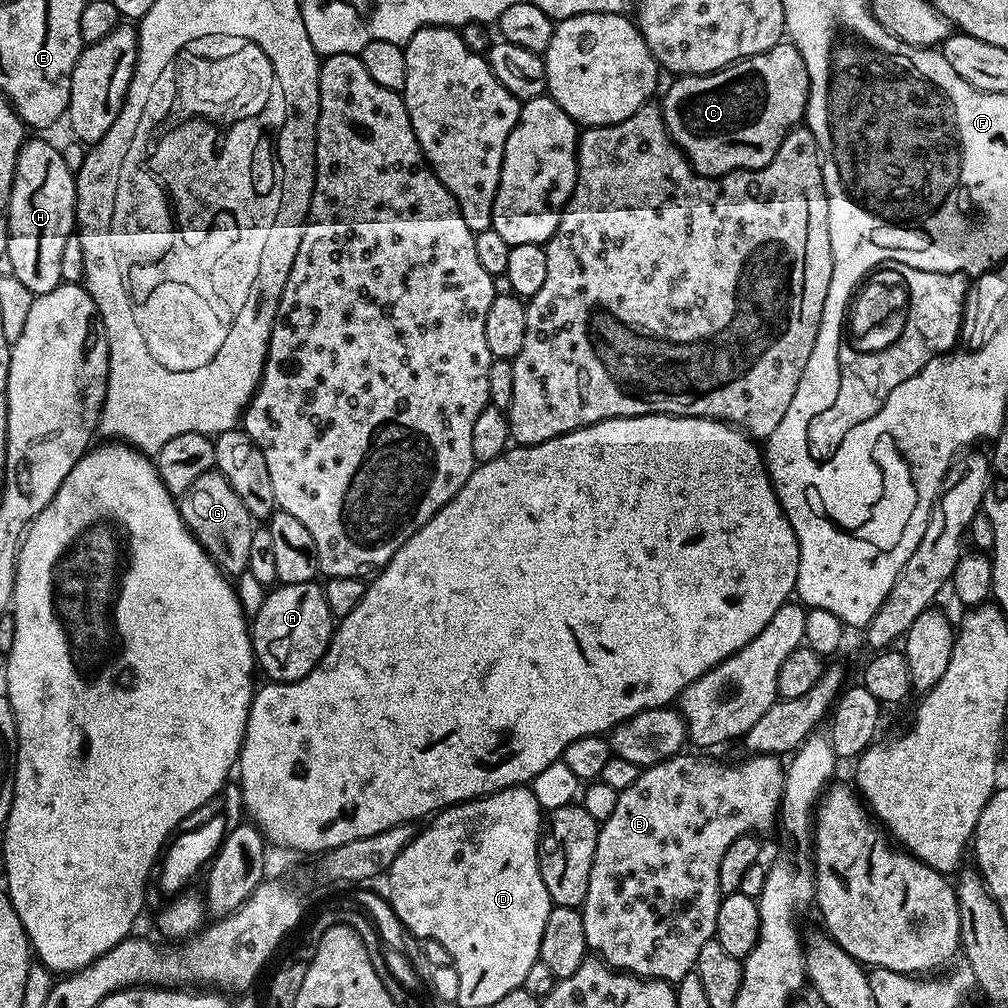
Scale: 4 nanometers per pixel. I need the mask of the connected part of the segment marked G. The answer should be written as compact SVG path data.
M218 470L202 474L179 497L180 513L192 537L208 551L208 557L220 567L220 571L229 577L239 577L248 571L250 558L250 538L254 531L252 515L242 506L242 498L234 494L234 486Z

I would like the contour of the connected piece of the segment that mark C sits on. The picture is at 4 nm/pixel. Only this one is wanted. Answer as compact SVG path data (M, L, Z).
M791 42L775 44L757 56L729 64L703 76L681 75L668 88L662 99L664 125L684 157L699 176L719 178L727 172L764 168L778 154L786 134L805 119L808 104L809 80L806 62Z

